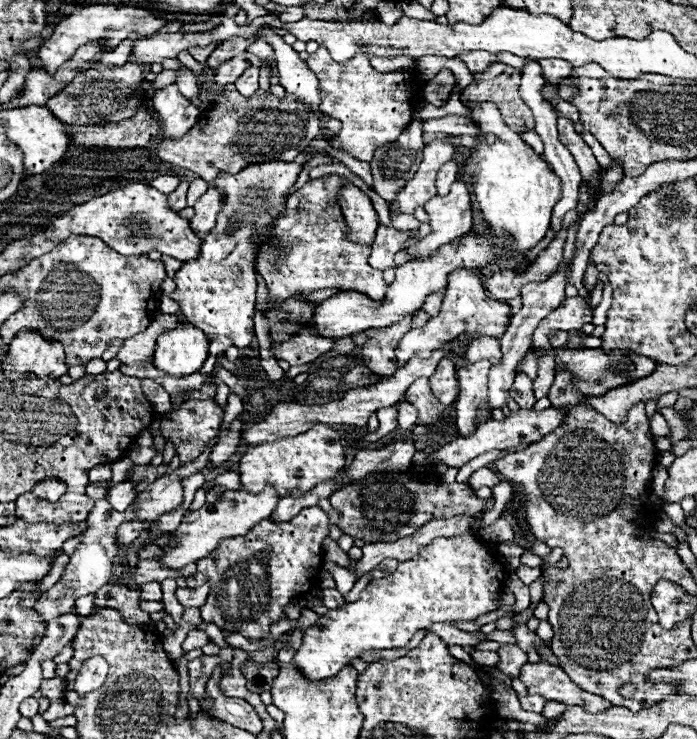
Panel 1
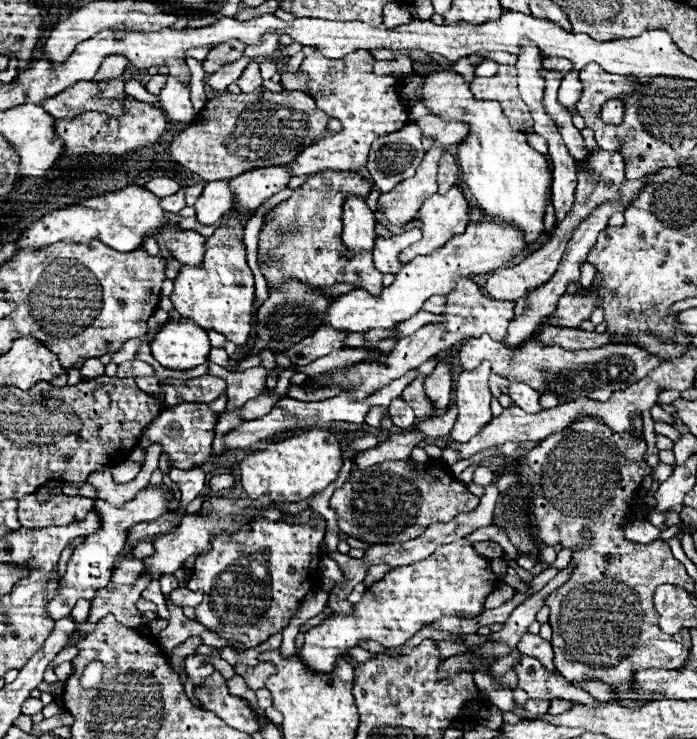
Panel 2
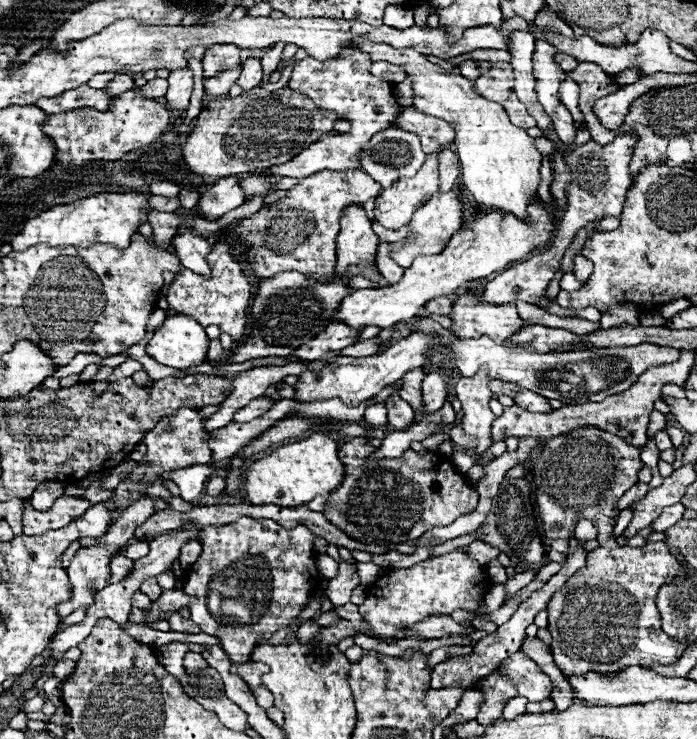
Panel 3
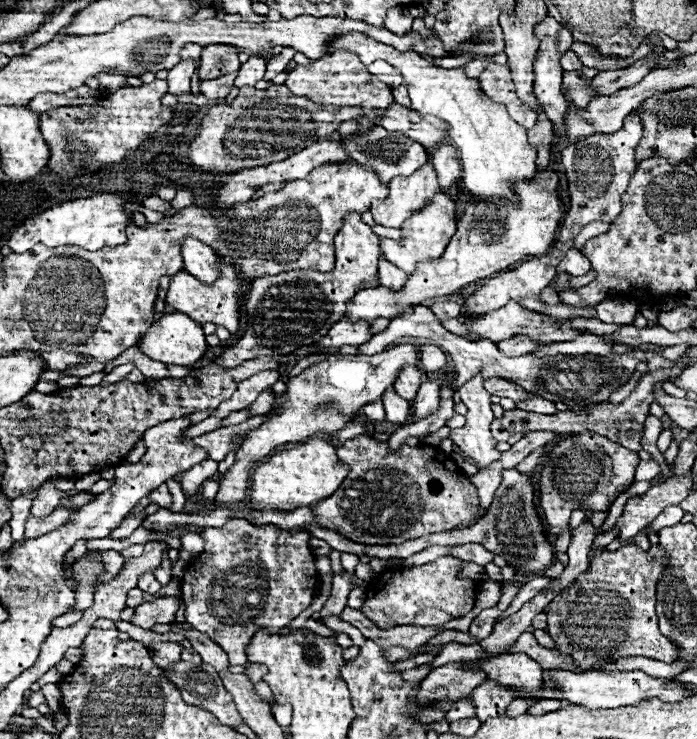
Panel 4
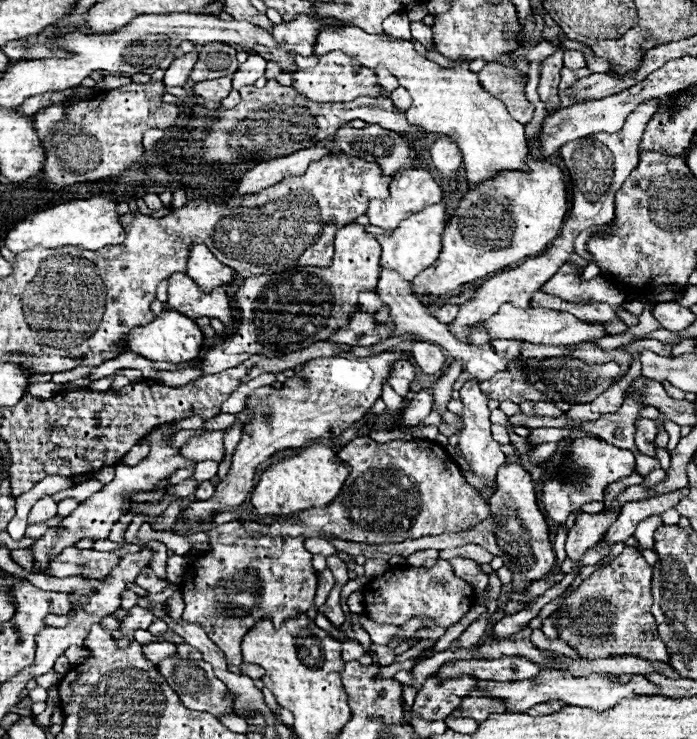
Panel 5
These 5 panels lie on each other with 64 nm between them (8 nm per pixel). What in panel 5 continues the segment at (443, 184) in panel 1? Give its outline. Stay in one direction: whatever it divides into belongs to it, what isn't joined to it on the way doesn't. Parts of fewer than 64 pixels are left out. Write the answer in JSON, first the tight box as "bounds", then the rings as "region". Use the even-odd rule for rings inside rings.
{"bounds":[430,136,462,180],"region":[[[440,136],[430,146],[432,164],[442,174],[444,180],[450,180],[456,176],[456,172],[462,166],[462,152],[456,146],[456,142],[448,136]]]}

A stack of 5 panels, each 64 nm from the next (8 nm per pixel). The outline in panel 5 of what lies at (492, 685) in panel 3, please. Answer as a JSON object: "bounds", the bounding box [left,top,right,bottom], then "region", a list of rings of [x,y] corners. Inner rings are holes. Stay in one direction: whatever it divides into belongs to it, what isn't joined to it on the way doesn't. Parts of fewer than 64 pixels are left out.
{"bounds":[460,696,504,722],"region":[[[466,696],[460,704],[460,718],[474,718],[476,722],[484,722],[490,714],[504,714],[504,702],[488,696]]]}

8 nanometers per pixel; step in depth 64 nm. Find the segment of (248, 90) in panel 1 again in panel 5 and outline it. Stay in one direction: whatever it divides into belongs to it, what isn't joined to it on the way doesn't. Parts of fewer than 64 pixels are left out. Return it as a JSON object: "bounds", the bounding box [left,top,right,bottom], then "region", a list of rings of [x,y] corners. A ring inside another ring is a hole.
{"bounds":[234,54,266,90],"region":[[[250,54],[244,64],[240,64],[238,72],[234,74],[234,90],[240,90],[242,86],[254,84],[258,78],[262,78],[266,72],[266,60],[258,54]]]}

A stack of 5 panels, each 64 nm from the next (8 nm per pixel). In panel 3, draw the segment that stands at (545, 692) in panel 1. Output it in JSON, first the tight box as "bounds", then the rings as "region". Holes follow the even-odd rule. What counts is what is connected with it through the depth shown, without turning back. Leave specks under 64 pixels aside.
{"bounds":[500,652,554,702],"region":[[[516,652],[510,658],[506,658],[500,664],[502,674],[510,676],[522,696],[526,696],[530,702],[550,700],[554,682],[540,670],[540,666],[530,660],[524,652]]]}

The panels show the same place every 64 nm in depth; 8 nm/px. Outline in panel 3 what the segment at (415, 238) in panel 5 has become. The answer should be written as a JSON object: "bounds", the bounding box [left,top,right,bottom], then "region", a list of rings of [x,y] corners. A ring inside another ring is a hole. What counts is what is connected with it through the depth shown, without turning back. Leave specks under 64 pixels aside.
{"bounds":[392,192,464,268],"region":[[[448,192],[448,194],[434,194],[424,206],[420,206],[420,210],[414,212],[412,222],[410,222],[410,232],[416,232],[418,238],[404,246],[398,252],[392,252],[392,258],[402,266],[408,268],[416,256],[430,256],[430,254],[438,254],[444,250],[444,246],[448,244],[448,240],[460,232],[464,222],[464,214],[462,214],[462,200],[456,196],[456,192]]]}

